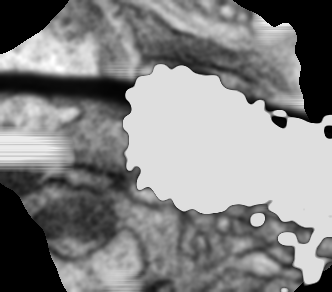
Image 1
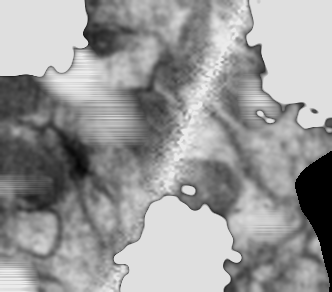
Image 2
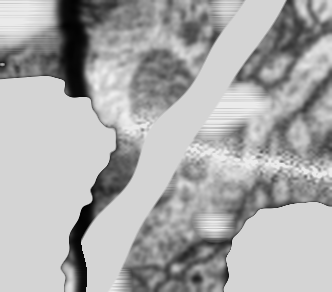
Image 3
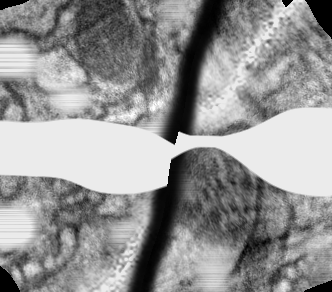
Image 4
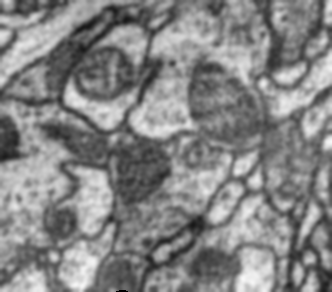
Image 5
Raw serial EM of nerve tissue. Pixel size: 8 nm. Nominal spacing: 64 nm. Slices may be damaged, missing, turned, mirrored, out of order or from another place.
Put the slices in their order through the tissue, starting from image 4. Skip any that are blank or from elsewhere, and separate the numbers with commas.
4, 2, 1, 5, 3

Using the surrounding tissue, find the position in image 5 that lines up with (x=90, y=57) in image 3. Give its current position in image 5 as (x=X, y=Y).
(x=148, y=61)

